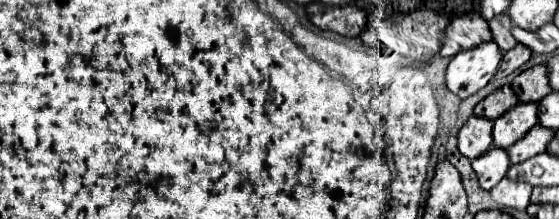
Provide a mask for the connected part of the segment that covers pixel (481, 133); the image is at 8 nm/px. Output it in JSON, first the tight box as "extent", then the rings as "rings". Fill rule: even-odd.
{"extent":[458,115,492,159],"rings":[[[472,115],[458,133],[458,151],[468,159],[476,159],[484,155],[490,147],[492,147],[492,121]]]}

